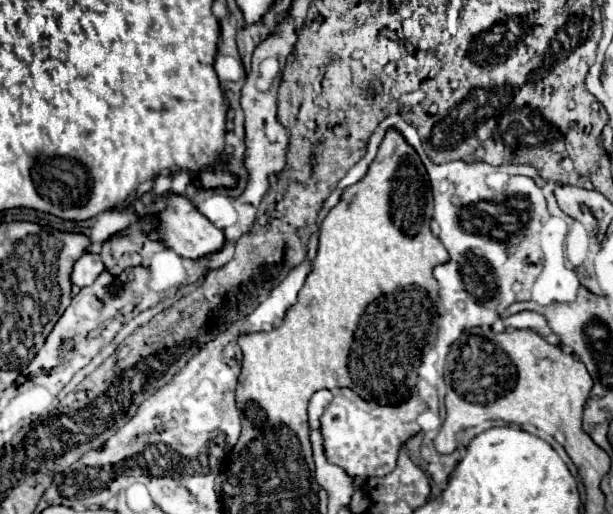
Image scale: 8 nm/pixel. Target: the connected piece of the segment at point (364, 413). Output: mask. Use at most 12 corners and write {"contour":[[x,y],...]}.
{"contour":[[336,388],[320,416],[326,460],[350,478],[396,468],[426,402],[372,404]]}

